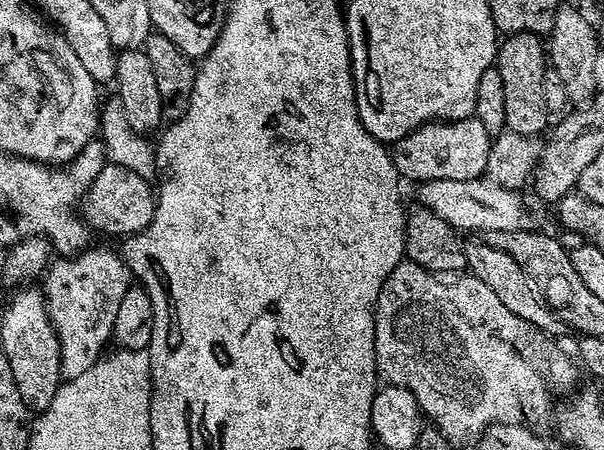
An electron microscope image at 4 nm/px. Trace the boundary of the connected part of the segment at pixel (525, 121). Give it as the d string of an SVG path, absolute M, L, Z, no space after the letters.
M531 31L505 35L500 40L497 49L495 70L503 81L506 128L515 133L540 136L542 134L540 131L544 132L551 123L551 120L549 121L551 112L547 105L547 93L545 92L547 47L542 36Z

